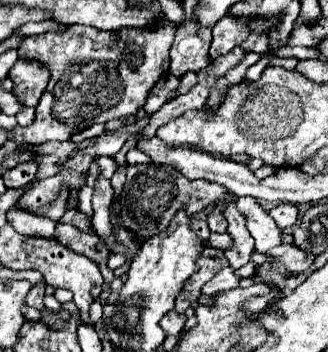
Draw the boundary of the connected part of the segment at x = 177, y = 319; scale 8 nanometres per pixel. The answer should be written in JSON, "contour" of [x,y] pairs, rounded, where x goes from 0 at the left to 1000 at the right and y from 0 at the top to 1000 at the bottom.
{"contour":[[[515,884],[503,901],[497,901],[497,935],[509,952],[546,952],[552,935],[564,923],[564,901],[558,895],[540,895],[534,884]]]}

